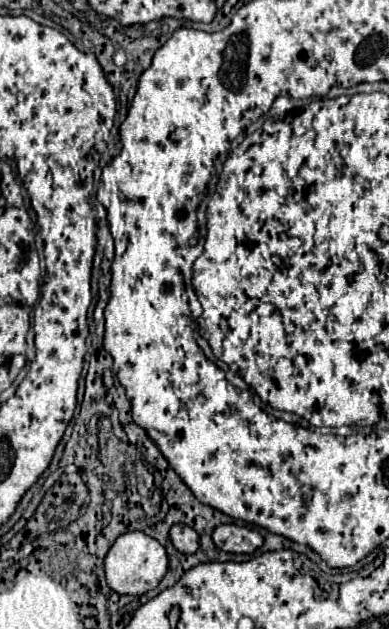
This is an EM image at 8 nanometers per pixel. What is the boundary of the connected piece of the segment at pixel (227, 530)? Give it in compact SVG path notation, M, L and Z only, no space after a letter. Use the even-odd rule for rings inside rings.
M218 525L212 539L218 549L228 553L254 553L264 545L264 537L256 529L240 525Z

